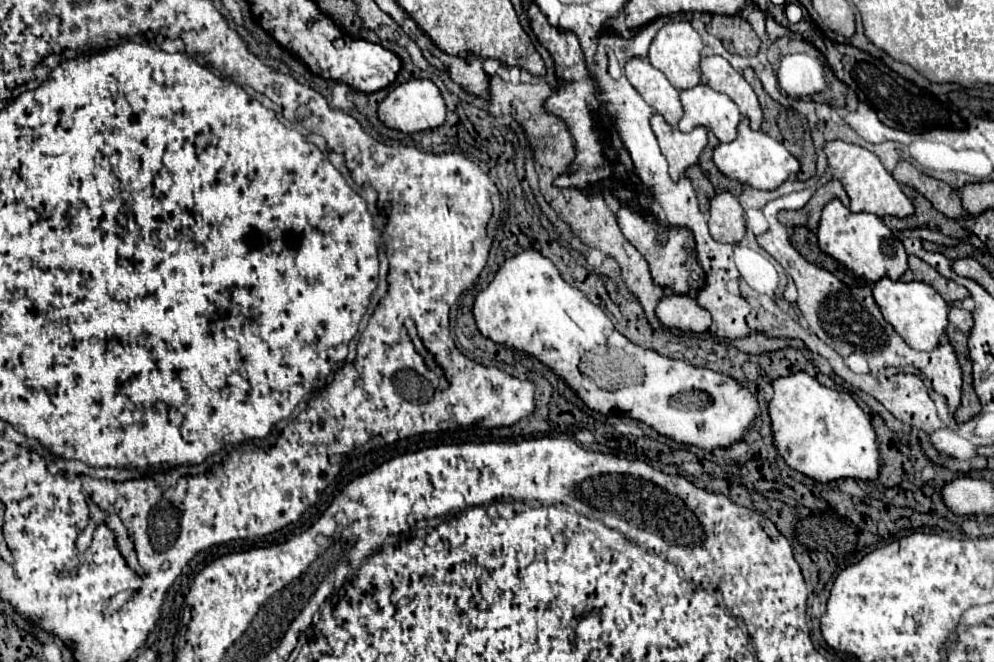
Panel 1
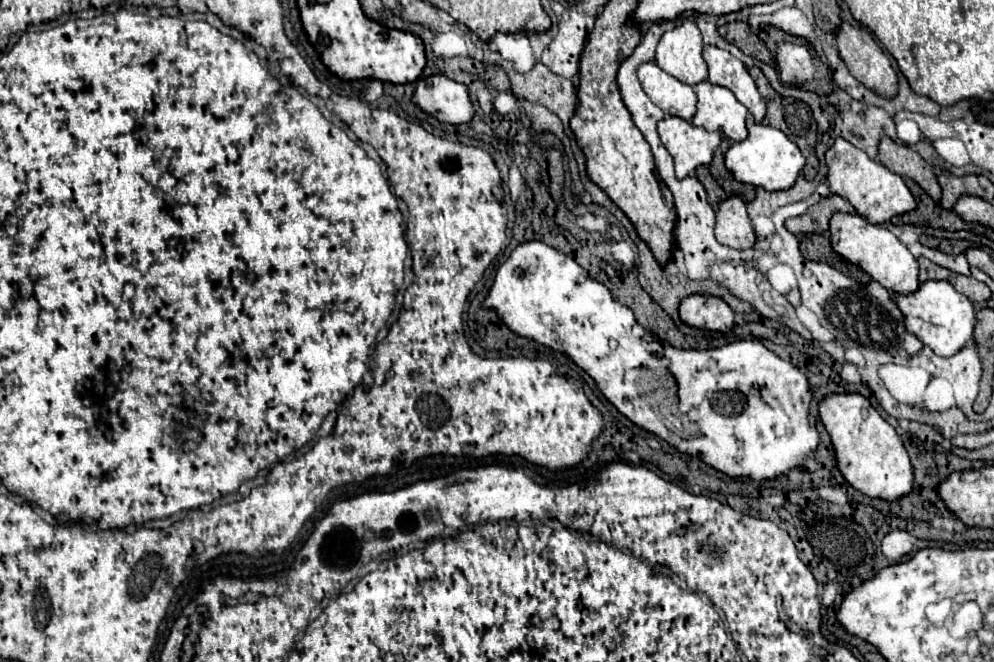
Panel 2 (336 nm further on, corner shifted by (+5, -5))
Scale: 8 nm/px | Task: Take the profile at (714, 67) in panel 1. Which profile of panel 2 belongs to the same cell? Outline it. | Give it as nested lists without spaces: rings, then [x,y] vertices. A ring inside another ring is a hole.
[[[714,45],[704,47],[704,59],[710,69],[708,81],[728,87],[736,95],[736,99],[754,115],[756,123],[760,123],[766,113],[766,103],[758,93],[756,83],[750,77],[744,63],[736,59],[730,51]]]

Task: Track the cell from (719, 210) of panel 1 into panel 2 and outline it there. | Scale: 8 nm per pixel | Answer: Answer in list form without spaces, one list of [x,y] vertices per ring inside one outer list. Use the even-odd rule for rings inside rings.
[[[728,197],[716,213],[716,239],[732,249],[750,249],[756,243],[754,227],[740,197]]]

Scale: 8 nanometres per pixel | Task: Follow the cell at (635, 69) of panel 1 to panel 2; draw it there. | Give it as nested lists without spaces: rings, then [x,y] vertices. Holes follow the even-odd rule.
[[[654,61],[638,67],[638,79],[654,105],[664,113],[692,121],[696,113],[696,93],[690,85],[662,71]]]

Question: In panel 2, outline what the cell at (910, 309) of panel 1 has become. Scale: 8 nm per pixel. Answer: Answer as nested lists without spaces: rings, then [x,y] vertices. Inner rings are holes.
[[[926,281],[914,293],[896,293],[894,301],[904,313],[908,331],[914,333],[924,345],[928,345],[940,357],[950,357],[958,353],[966,345],[966,341],[972,339],[976,325],[976,309],[972,301],[966,295],[958,293],[954,285],[948,281]]]

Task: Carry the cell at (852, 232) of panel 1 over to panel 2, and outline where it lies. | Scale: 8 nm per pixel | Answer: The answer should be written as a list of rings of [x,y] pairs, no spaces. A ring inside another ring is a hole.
[[[836,213],[830,223],[830,235],[832,235],[832,249],[846,257],[850,263],[862,267],[872,279],[876,279],[882,287],[894,293],[914,293],[920,285],[918,281],[918,261],[914,255],[898,241],[896,235],[892,235],[886,227],[872,225],[858,213]]]

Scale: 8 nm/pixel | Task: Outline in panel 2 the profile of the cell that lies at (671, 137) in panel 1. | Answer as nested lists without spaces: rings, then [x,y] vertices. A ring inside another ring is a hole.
[[[666,115],[658,123],[658,133],[664,147],[674,159],[678,179],[684,179],[690,171],[694,171],[700,165],[708,165],[722,141],[720,131],[710,133],[672,115]]]

